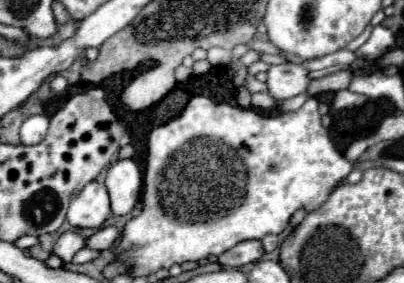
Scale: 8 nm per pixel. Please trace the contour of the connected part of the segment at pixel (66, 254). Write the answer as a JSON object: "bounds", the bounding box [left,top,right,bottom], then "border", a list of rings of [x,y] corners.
{"bounds":[52,231,88,263],"border":[[[66,231],[66,233],[62,233],[60,239],[56,241],[52,253],[58,255],[64,263],[70,263],[72,257],[86,245],[86,241],[88,241],[88,237],[78,235],[78,233],[74,233],[74,231]]]}

